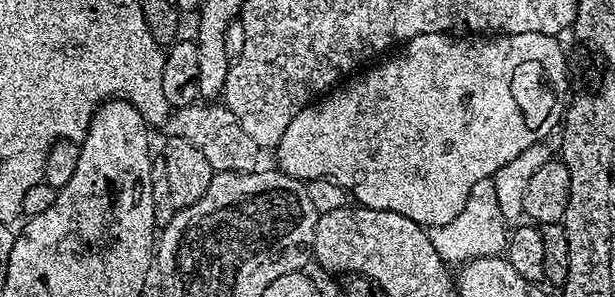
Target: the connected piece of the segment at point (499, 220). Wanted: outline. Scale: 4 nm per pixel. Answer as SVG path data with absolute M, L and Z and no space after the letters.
M492 178L479 180L479 184L471 188L471 196L467 196L463 212L455 216L451 224L428 227L428 232L431 244L435 244L435 252L439 252L446 264L464 264L483 256L500 255L507 241L507 223L505 214L499 212L499 199Z

